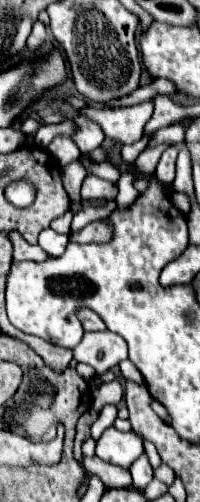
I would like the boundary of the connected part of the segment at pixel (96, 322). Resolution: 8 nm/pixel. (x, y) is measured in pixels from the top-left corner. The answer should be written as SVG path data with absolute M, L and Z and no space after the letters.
M79 308L77 310L77 318L83 322L83 330L85 332L95 332L95 330L107 330L103 320L99 320L99 316L91 310L91 308Z

